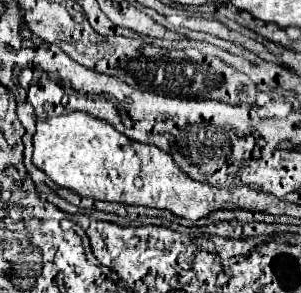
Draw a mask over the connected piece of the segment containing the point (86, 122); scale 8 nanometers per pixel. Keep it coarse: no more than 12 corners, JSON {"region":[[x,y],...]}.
{"region":[[85,112],[37,124],[33,164],[93,200],[285,214],[273,194],[195,182]]}

